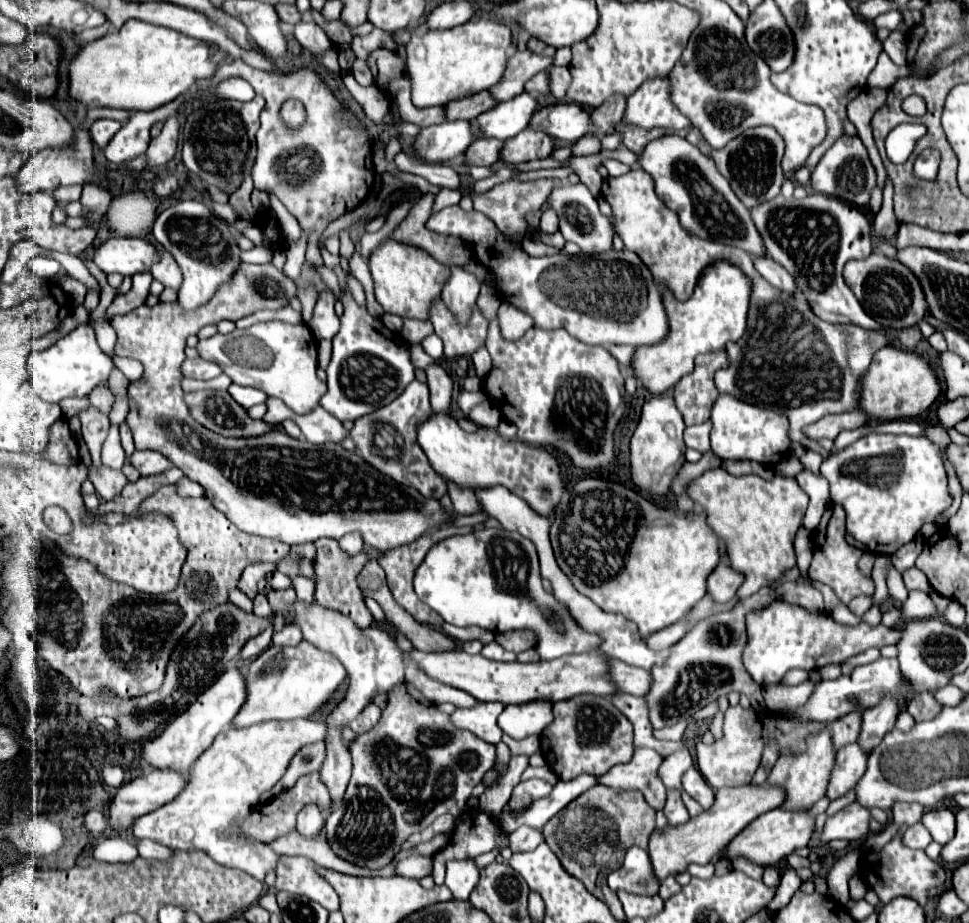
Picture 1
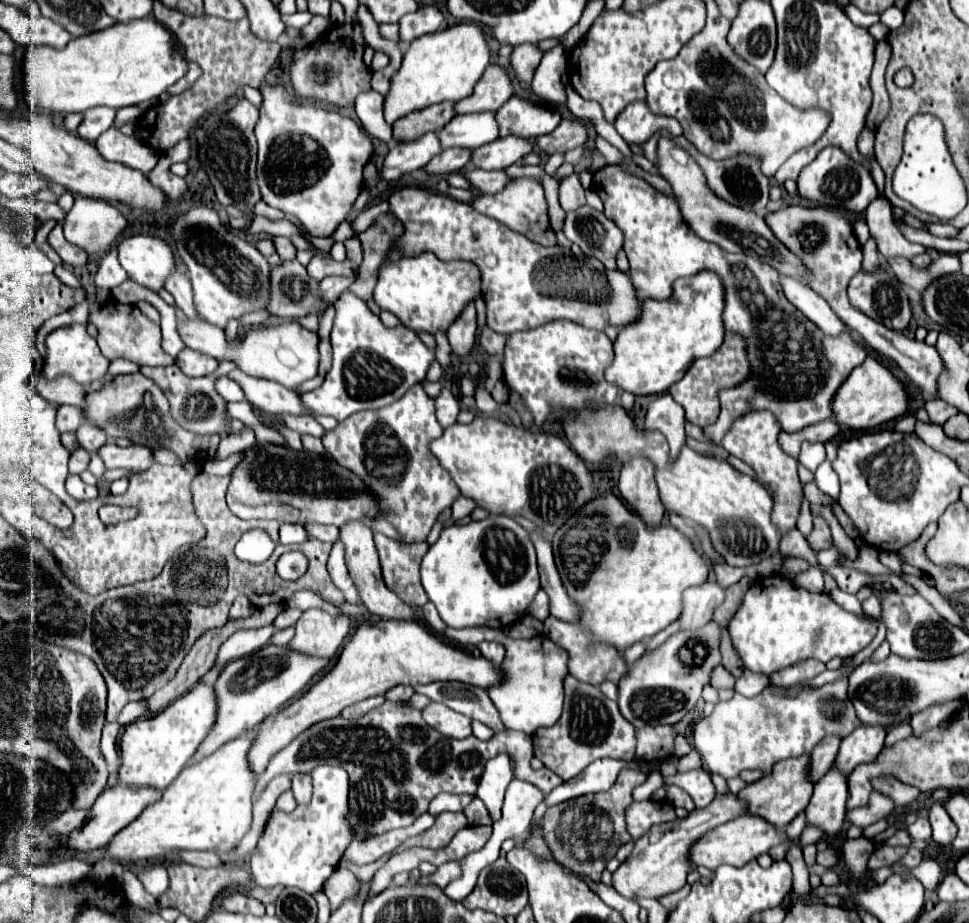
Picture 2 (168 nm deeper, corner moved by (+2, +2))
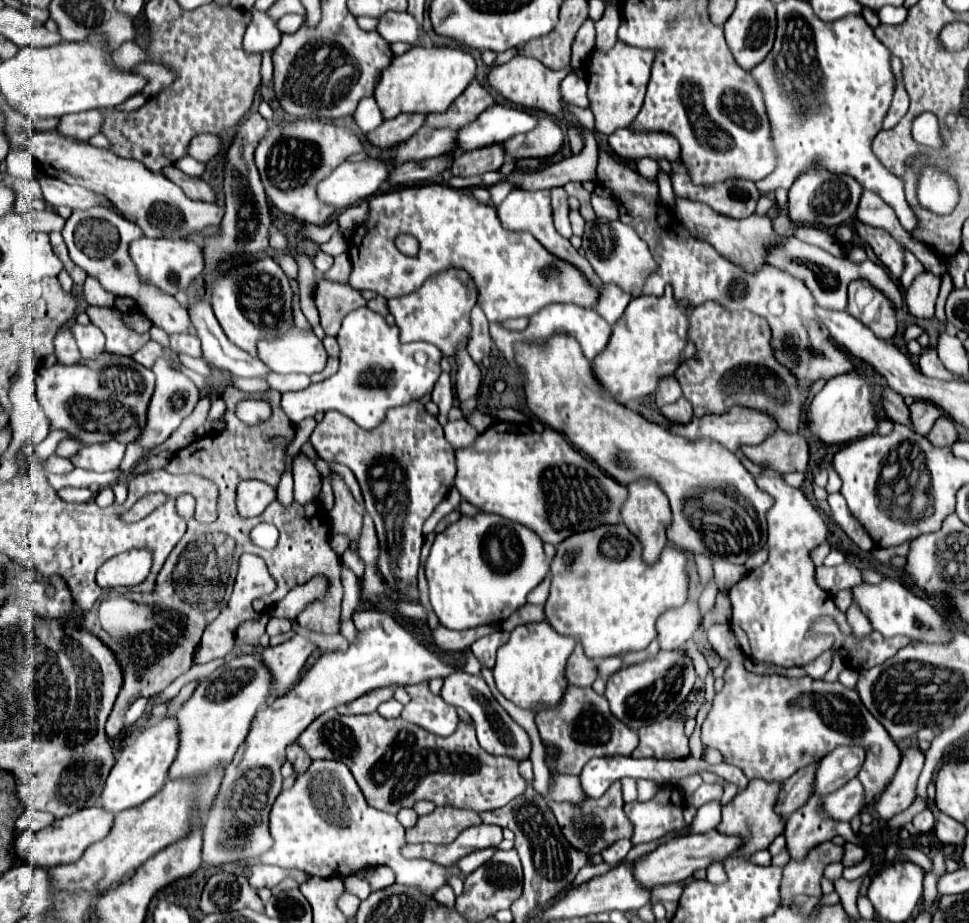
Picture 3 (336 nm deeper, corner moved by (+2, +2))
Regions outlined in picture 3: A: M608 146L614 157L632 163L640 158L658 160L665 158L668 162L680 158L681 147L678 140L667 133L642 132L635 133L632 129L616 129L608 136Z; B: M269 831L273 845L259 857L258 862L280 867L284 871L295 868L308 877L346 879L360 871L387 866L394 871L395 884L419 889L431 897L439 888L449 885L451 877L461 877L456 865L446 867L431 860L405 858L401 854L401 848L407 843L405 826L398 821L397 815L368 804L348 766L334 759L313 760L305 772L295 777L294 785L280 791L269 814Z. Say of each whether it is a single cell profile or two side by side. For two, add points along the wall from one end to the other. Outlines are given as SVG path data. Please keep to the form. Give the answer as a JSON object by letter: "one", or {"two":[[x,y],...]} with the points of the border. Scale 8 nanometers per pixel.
{"A":"one","B":"one"}

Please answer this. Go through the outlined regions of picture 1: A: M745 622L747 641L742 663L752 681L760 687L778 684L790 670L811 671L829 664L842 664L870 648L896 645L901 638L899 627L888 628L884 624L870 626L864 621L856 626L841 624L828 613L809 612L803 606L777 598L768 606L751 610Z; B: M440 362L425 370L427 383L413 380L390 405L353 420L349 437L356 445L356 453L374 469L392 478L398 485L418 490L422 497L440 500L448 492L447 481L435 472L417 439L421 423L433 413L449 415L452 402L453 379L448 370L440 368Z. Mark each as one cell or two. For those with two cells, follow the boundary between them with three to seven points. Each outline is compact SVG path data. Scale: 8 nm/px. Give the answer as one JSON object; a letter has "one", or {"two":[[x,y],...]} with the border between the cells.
{"A":"one","B":{"two":[[427,383],[428,400],[433,412]]}}

